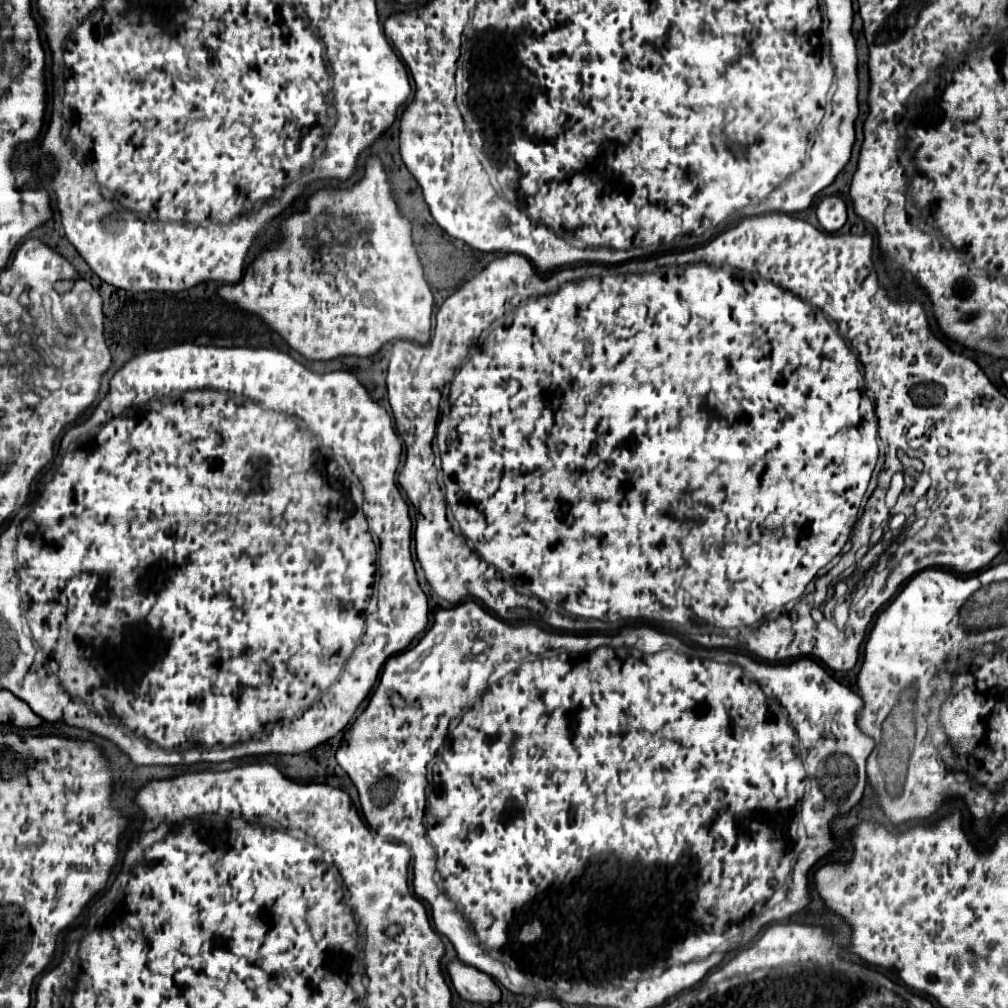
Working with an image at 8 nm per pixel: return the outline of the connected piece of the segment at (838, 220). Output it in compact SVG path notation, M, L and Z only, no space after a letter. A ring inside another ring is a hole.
M826 196L816 206L816 216L826 232L836 232L846 224L846 204L838 196Z

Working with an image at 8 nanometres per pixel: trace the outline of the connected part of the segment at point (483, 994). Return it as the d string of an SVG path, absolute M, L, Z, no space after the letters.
M452 958L448 962L448 976L456 988L456 992L470 1002L498 1002L500 1000L500 988L494 984L494 980L460 962L458 958Z

